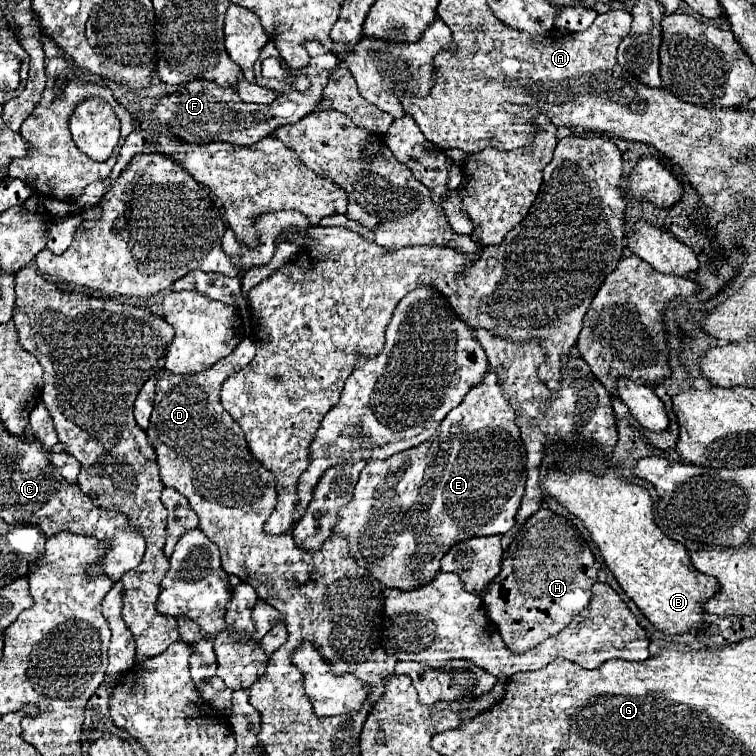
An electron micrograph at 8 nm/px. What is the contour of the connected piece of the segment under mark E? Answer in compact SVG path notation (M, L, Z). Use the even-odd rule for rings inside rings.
M490 368L484 376L484 380L480 384L476 384L462 400L460 406L456 406L452 412L448 412L446 420L442 420L442 424L438 426L438 432L426 442L420 444L418 448L408 448L406 452L398 452L386 460L368 460L360 480L354 488L354 496L352 500L340 508L340 524L334 526L334 532L340 532L346 536L348 544L350 544L350 554L358 560L360 566L368 568L380 582L384 582L384 586L388 588L398 588L398 590L414 590L420 588L424 584L428 584L432 580L432 576L438 572L440 568L440 558L450 550L452 544L472 538L472 536L492 536L492 534L506 534L512 526L514 526L514 516L520 508L522 496L524 496L524 484L526 484L526 450L524 444L520 440L520 430L516 426L516 414L514 410L506 404L502 390L496 382L496 372Z

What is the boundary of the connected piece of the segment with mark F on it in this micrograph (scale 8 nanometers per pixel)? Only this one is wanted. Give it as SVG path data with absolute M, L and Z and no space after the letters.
M332 52L312 54L312 60L302 70L290 70L292 74L304 74L310 78L312 86L306 94L296 94L288 84L276 82L278 98L270 106L262 104L244 104L238 98L238 92L234 88L218 86L210 80L194 80L192 84L180 86L170 96L162 98L156 108L152 110L154 120L160 124L166 124L170 132L186 142L230 142L238 146L252 146L254 142L266 138L276 128L284 124L294 124L300 118L312 114L322 100L322 90L326 88L330 80L330 70L334 70L338 64L338 58Z

